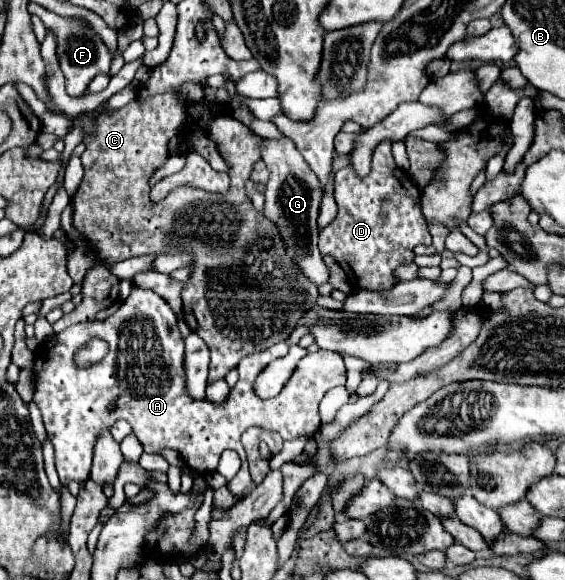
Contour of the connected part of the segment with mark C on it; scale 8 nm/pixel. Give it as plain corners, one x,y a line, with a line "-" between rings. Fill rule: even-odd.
163,94
163,96
149,96
143,104
137,100
131,100
127,106
109,110
107,104
101,106
101,112
97,114
83,114
75,117
83,127
86,150
83,152
83,180
79,184
79,190
75,192
71,204
73,204
73,226
85,236
87,246
97,256
97,262
82,281
81,304
75,306
73,312
65,314
61,320
53,324
55,332
61,332
69,328
71,324
87,324
95,320
95,314
99,310
109,308
119,298
119,278
111,274
109,266
117,260
125,260
131,256
145,256
145,254
181,254
183,244
193,244
195,252
195,270
189,278
185,290
183,290
183,314
189,328
199,334
209,350
211,350
211,366
209,366
209,384
211,380
221,380
227,376
229,370
233,370
241,358
247,354
265,350
281,340
287,340
291,330
297,326
301,314
309,310
317,300
317,286
311,284
299,268
289,262
285,256
285,246
279,238
277,228
261,214
257,214
251,206
251,202
245,196
245,182
251,176
251,162
257,162
261,158
261,144
263,138
255,136
245,128
241,122
233,118
217,118
217,148
221,156
229,162
231,170
231,188
225,196
209,194
199,188
179,186
175,188
167,200
161,200
159,204
153,204
149,200
149,176
165,162
169,156
167,142
171,136
179,134
179,130
185,124
185,104
183,98
177,94
-
219,130
241,130
241,142
235,136
235,146
231,148
229,134
221,134

